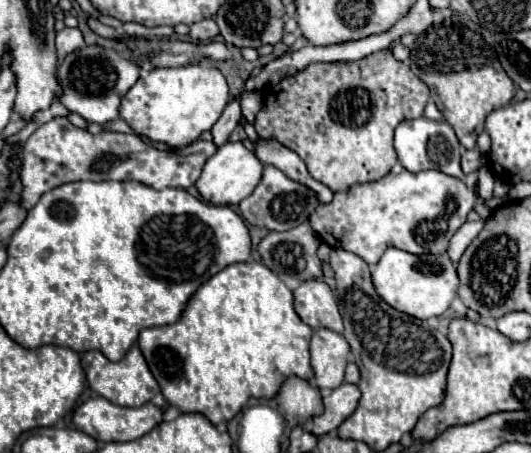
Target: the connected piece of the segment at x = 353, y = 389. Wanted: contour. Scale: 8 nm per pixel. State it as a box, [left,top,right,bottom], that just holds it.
[305,383,361,437]

